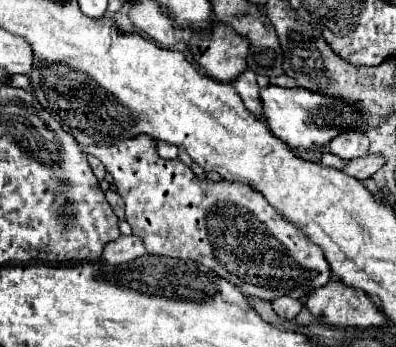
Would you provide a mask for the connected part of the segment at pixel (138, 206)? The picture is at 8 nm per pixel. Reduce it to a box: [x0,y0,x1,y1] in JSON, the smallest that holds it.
[86,135,332,301]

